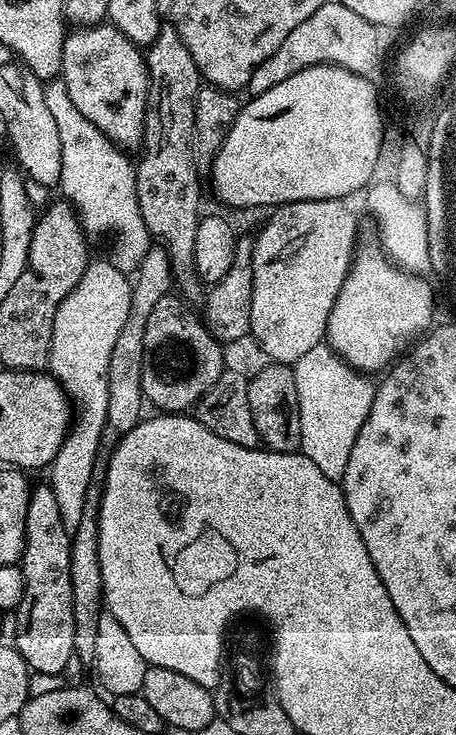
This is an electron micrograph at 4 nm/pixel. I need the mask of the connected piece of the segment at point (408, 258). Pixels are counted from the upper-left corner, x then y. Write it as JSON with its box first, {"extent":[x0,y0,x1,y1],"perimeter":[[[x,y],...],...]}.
{"extent":[366,179,431,274],"perimeter":[[[391,179],[384,180],[381,184],[376,183],[369,183],[366,193],[368,192],[368,208],[380,231],[379,247],[397,268],[409,274],[427,273],[431,269],[431,260],[425,209],[417,201],[406,198],[406,194],[402,194],[402,190],[398,190]]]}

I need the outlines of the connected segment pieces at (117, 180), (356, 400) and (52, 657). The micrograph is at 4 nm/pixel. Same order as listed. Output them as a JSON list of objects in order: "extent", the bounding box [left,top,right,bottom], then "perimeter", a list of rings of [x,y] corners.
[{"extent":[44,79,150,274],"perimeter":[[[63,79],[47,81],[44,93],[46,106],[50,114],[54,114],[58,142],[62,142],[62,174],[58,185],[58,191],[64,195],[61,197],[76,209],[80,226],[89,237],[112,235],[112,265],[126,274],[135,273],[150,247],[146,222],[142,222],[142,210],[138,210],[135,163],[128,161],[129,153],[125,149],[106,138],[106,134],[70,102]]]},{"extent":[292,342,376,482],"perimeter":[[[322,342],[310,350],[310,354],[302,354],[292,368],[294,382],[298,390],[298,410],[300,411],[300,421],[302,422],[302,442],[300,451],[326,478],[340,482],[346,474],[346,464],[350,462],[350,452],[354,450],[354,438],[358,438],[358,430],[362,430],[362,422],[370,414],[372,399],[376,393],[376,384],[373,383],[365,373],[356,371],[355,368],[340,357],[327,343]]]},{"extent":[14,483,74,675],"perimeter":[[[51,483],[35,485],[26,510],[26,534],[24,535],[24,554],[18,563],[24,575],[24,593],[19,608],[15,609],[16,631],[14,646],[22,654],[32,672],[61,675],[71,660],[74,660],[74,610],[72,609],[72,583],[70,582],[70,550],[72,537],[62,522],[58,511],[58,501],[54,499]]]}]

